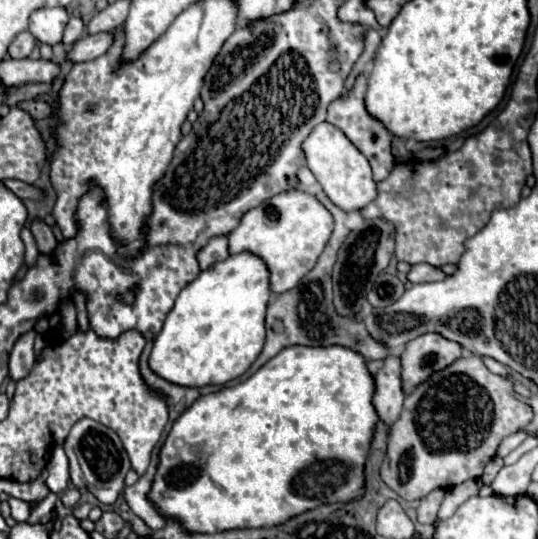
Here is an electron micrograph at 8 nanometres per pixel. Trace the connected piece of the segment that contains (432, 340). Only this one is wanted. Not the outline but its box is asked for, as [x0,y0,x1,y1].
[402,332,462,392]

